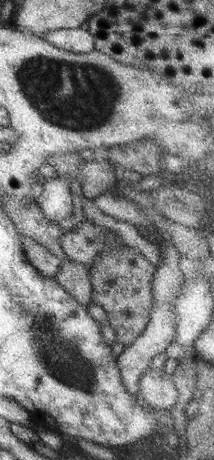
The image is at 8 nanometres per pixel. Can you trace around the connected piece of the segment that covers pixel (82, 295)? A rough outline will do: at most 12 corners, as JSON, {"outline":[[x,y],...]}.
{"outline":[[68,261],[54,277],[85,307],[92,296],[85,264]]}

